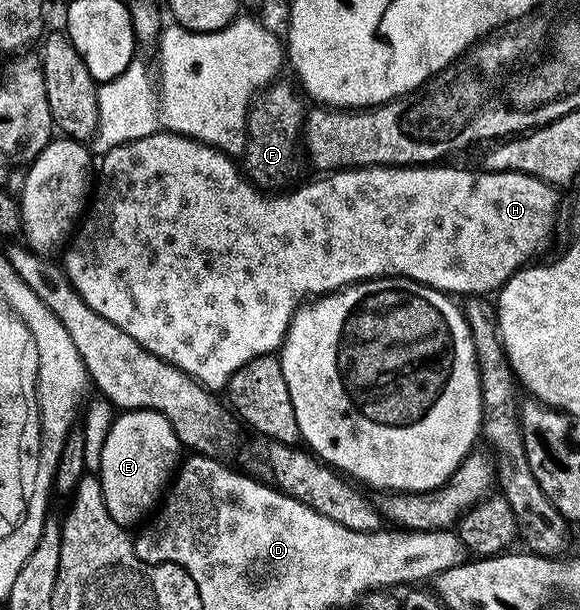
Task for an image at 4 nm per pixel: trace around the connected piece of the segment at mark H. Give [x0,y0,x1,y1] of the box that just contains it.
[62,130,560,390]

